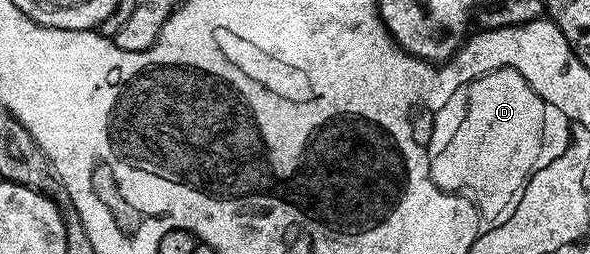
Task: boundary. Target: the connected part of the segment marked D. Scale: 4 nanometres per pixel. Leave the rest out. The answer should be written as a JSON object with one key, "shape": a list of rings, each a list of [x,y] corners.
{"shape":[[[491,70],[486,76],[476,78],[470,84],[465,86],[456,87],[454,96],[450,96],[448,105],[444,107],[442,114],[443,117],[456,118],[456,126],[443,126],[443,124],[437,124],[432,128],[432,139],[428,145],[428,163],[430,164],[430,176],[434,180],[434,184],[438,184],[438,188],[447,190],[450,194],[463,194],[464,197],[470,196],[476,197],[476,201],[480,202],[481,210],[484,210],[484,216],[488,218],[486,222],[492,222],[492,224],[500,224],[502,218],[498,220],[498,210],[502,210],[502,198],[508,200],[508,192],[518,192],[514,190],[516,184],[520,184],[520,176],[518,174],[524,174],[526,170],[520,170],[518,164],[526,164],[524,168],[528,168],[528,162],[530,162],[530,150],[526,148],[528,144],[542,144],[542,136],[544,136],[544,112],[542,112],[542,100],[540,98],[546,98],[536,86],[526,86],[522,82],[522,78],[510,70]]]}

